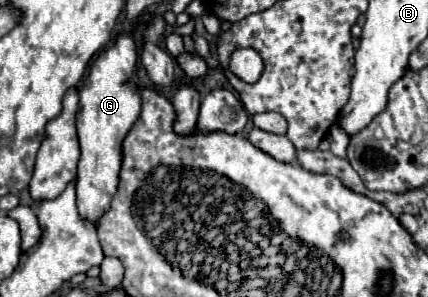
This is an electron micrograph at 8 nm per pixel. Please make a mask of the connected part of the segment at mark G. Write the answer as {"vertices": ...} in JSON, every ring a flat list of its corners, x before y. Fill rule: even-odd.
{"vertices":[[119,36,117,42,99,54,89,70,83,88,79,90,77,136,81,144,81,160,77,168,77,210,79,216,91,224,109,210,111,198,117,190,121,170,121,142,131,130,141,112,139,88,133,82,137,62,137,46,131,36]]}

